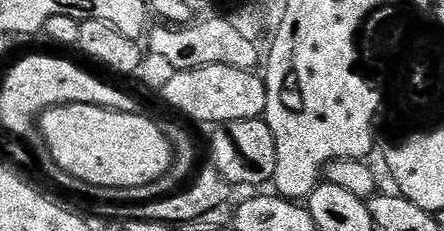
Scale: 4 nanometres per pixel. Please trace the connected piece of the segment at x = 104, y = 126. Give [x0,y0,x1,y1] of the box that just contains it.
[40,105,176,188]

